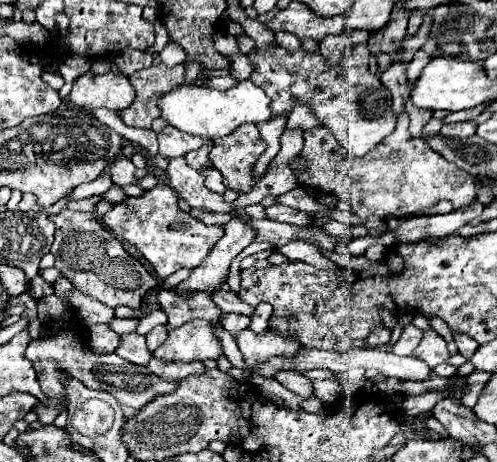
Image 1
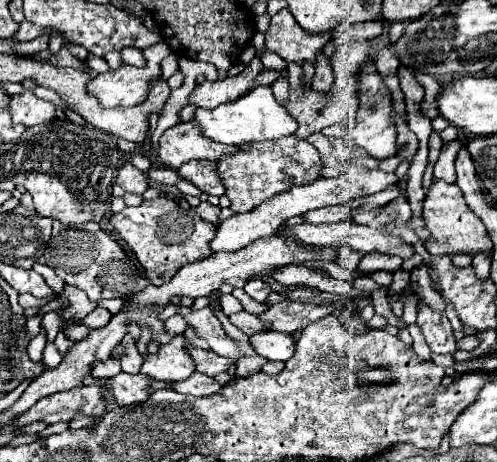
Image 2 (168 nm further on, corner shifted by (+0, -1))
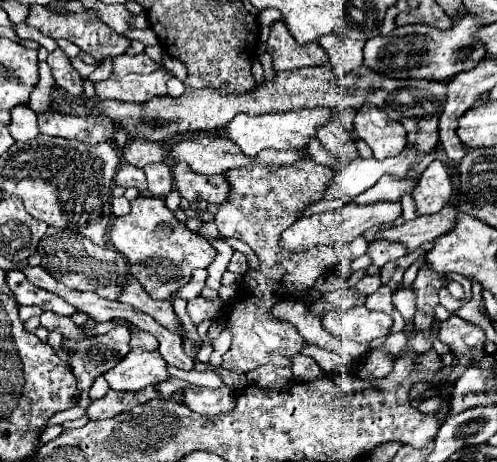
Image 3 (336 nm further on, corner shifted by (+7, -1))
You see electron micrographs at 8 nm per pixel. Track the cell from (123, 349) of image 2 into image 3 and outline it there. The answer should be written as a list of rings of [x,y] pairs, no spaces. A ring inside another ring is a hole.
[[[124,325],[114,327],[104,335],[96,335],[82,341],[64,339],[64,345],[76,345],[76,357],[72,357],[72,369],[78,379],[78,387],[90,389],[92,377],[104,375],[116,367],[130,351],[130,329]]]

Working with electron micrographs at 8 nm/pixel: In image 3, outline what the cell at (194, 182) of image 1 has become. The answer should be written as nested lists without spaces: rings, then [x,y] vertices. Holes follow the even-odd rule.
[[[150,163],[144,167],[144,173],[148,179],[148,191],[152,195],[166,197],[172,191],[172,187],[174,187],[172,171],[166,163]]]

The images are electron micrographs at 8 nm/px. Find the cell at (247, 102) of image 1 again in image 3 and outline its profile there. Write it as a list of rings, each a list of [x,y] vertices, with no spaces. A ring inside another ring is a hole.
[[[298,109],[298,111],[288,111],[288,113],[268,113],[268,115],[250,115],[250,113],[238,113],[232,121],[228,121],[222,127],[222,133],[226,139],[236,143],[246,155],[256,155],[262,149],[296,149],[296,147],[306,147],[308,139],[314,137],[316,127],[328,123],[330,119],[330,109]]]

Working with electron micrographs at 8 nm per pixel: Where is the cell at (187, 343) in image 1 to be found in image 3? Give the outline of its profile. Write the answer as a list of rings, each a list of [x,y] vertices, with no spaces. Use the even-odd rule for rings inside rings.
[[[130,349],[130,353],[108,373],[104,373],[108,385],[116,391],[140,391],[148,385],[158,385],[170,379],[168,363],[158,351]]]

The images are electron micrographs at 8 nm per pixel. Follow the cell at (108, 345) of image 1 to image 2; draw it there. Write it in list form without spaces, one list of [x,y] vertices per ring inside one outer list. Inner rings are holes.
[[[107,359],[107,361],[99,361],[93,365],[93,375],[99,379],[107,379],[107,377],[115,377],[121,371],[121,367],[117,365],[115,359]]]

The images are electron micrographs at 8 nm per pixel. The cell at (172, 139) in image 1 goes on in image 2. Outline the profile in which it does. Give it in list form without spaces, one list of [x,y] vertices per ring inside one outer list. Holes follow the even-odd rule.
[[[193,121],[179,123],[167,129],[161,135],[157,151],[159,151],[159,159],[171,169],[179,169],[183,163],[191,159],[197,161],[205,159],[217,163],[221,157],[237,153],[235,147],[203,137],[203,131],[199,129],[199,125],[193,125]]]

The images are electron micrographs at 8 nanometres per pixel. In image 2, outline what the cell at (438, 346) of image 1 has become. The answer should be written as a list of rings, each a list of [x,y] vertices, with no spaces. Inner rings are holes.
[[[421,303],[417,307],[417,311],[419,311],[417,325],[423,331],[429,349],[435,353],[447,353],[447,355],[455,353],[457,345],[455,345],[455,337],[451,333],[451,323],[445,317],[445,313],[433,311],[427,303]]]

